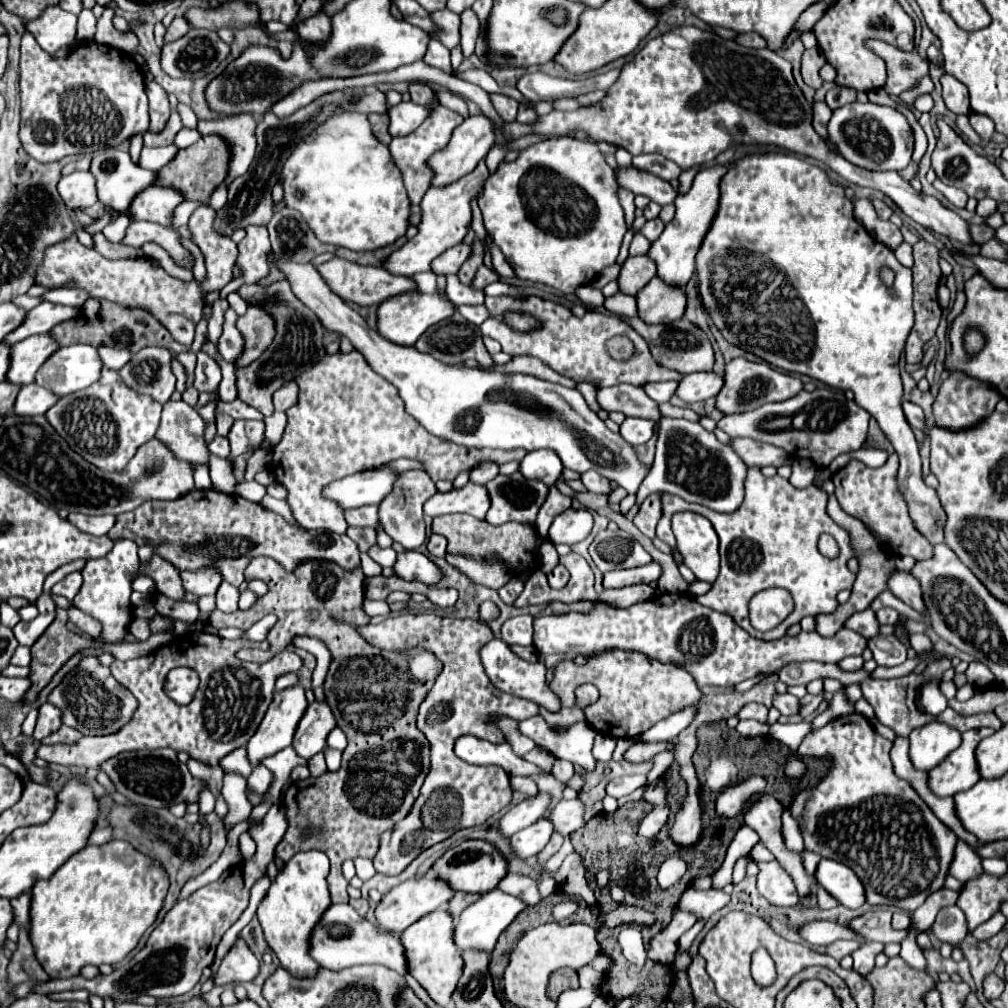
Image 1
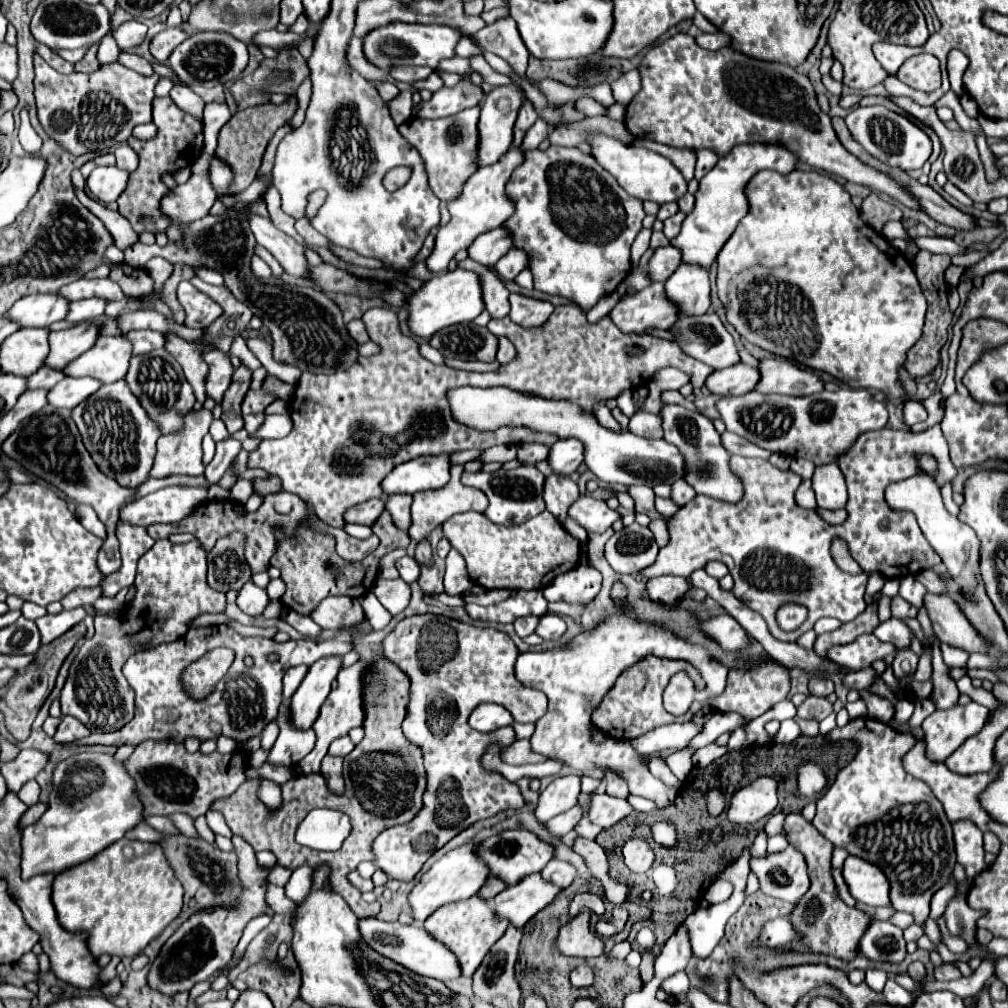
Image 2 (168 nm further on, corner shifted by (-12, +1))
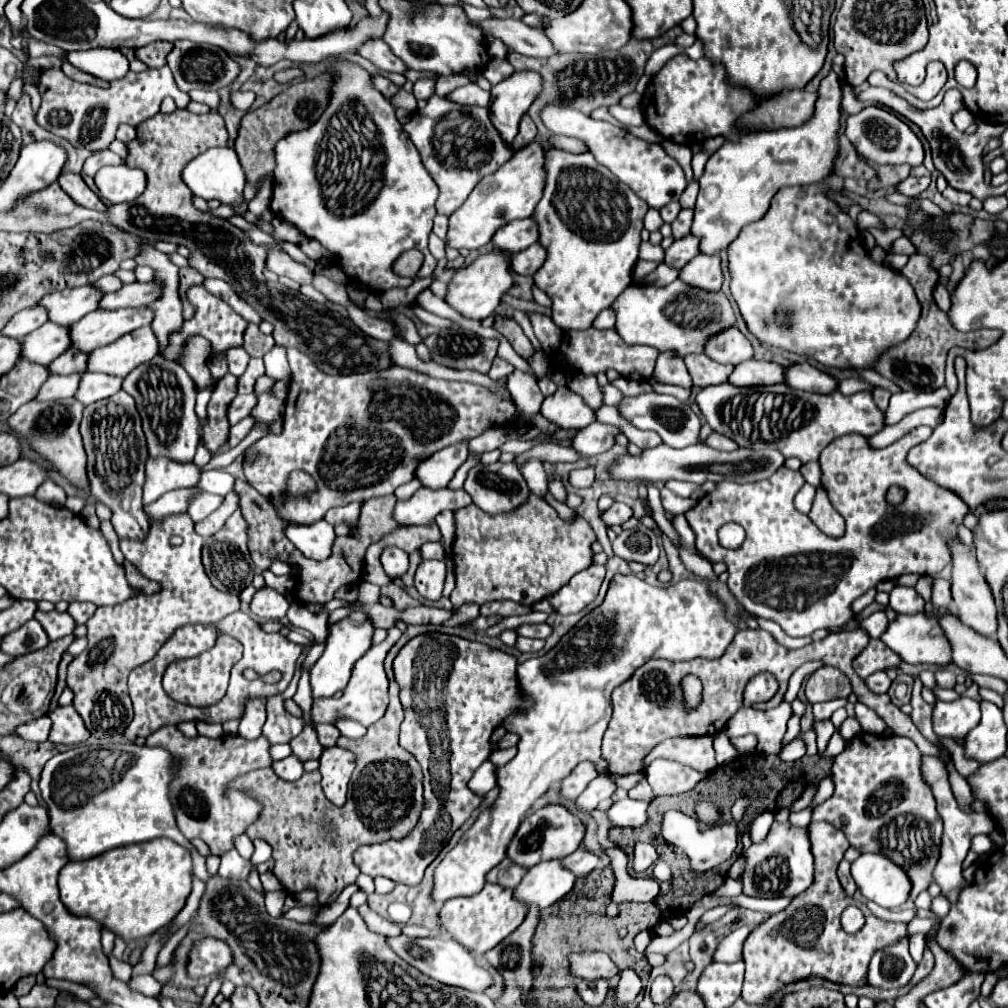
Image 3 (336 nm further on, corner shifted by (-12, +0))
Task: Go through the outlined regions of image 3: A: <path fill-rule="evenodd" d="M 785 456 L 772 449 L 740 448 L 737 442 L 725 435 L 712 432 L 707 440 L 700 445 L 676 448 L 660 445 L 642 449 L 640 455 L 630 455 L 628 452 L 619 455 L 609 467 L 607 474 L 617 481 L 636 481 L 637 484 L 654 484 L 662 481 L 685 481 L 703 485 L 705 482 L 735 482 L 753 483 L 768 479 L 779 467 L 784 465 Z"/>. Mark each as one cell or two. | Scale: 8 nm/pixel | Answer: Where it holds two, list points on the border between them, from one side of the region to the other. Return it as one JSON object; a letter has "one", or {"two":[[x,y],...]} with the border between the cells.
{"A":{"two":[[704,443],[725,451],[739,448]]}}

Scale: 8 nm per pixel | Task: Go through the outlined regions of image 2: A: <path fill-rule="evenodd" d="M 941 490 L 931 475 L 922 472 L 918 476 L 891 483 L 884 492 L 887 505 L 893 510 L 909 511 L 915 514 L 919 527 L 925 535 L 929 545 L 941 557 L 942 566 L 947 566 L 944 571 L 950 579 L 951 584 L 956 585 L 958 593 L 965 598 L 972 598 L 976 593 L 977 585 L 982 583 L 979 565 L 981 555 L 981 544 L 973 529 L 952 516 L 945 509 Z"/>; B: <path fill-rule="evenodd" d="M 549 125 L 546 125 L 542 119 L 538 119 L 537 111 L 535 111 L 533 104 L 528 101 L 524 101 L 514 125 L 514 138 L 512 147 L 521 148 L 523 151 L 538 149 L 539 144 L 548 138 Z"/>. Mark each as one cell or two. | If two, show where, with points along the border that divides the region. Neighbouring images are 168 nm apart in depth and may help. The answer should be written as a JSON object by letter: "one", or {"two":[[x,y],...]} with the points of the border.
{"A":"one","B":{"two":[[538,119],[526,131],[520,147]]}}

